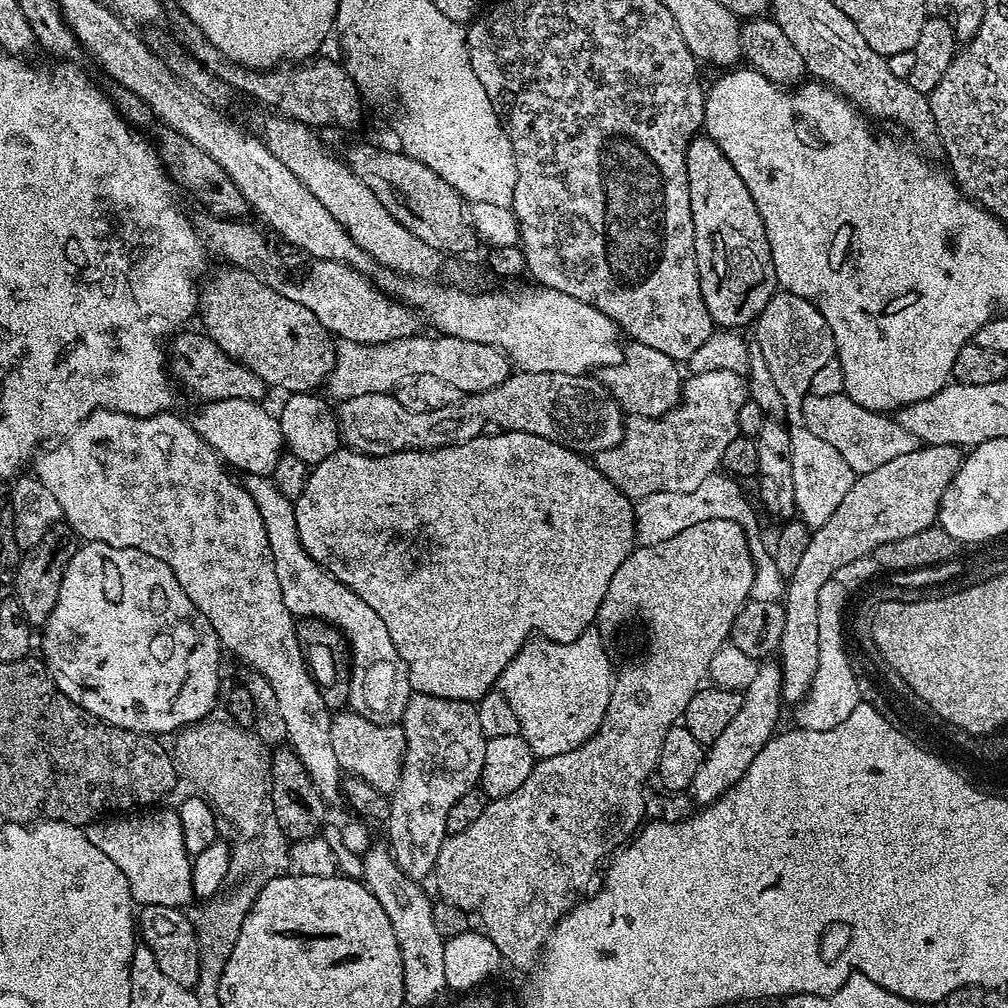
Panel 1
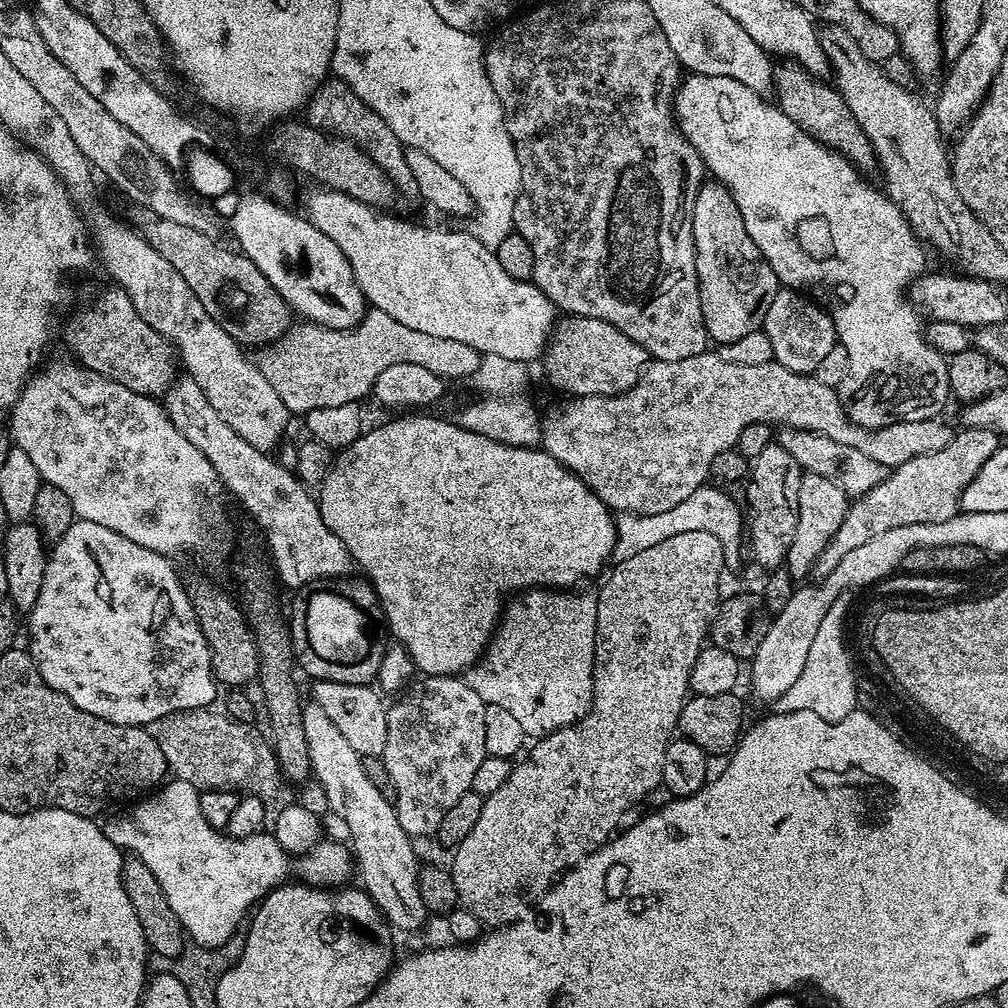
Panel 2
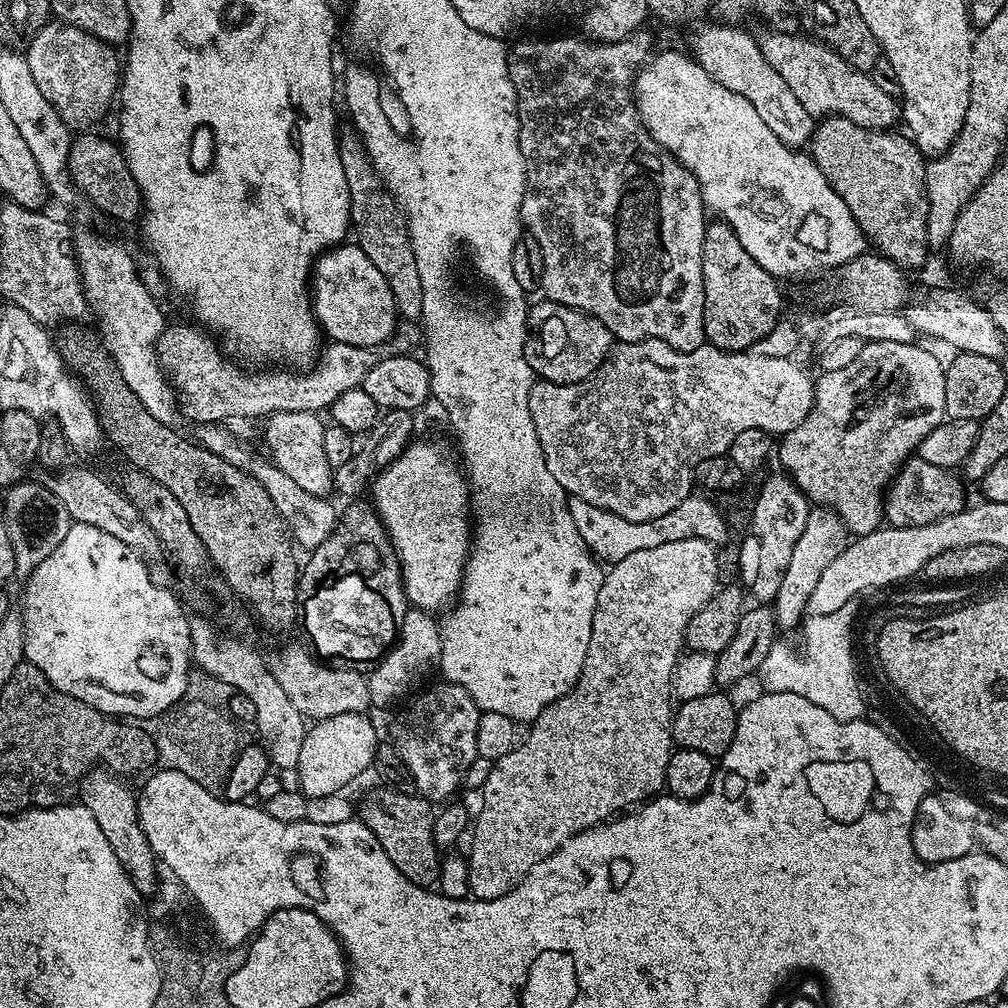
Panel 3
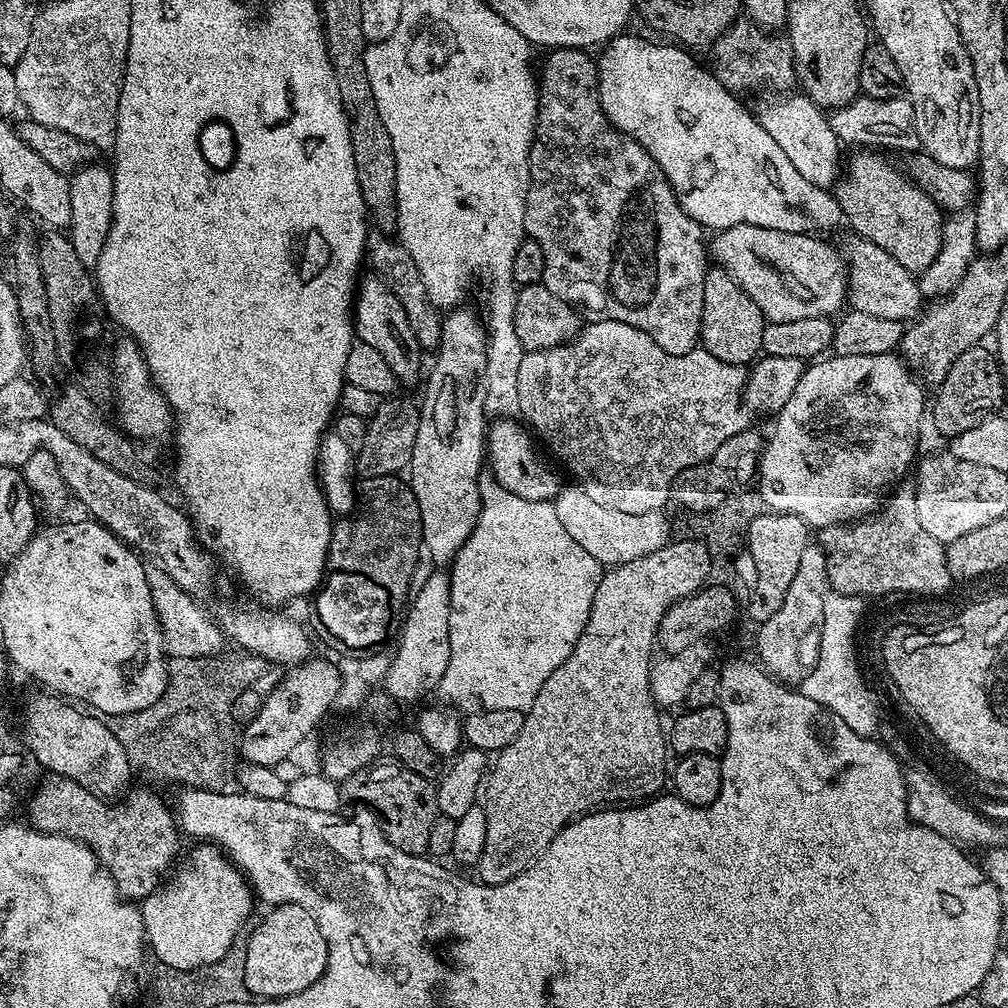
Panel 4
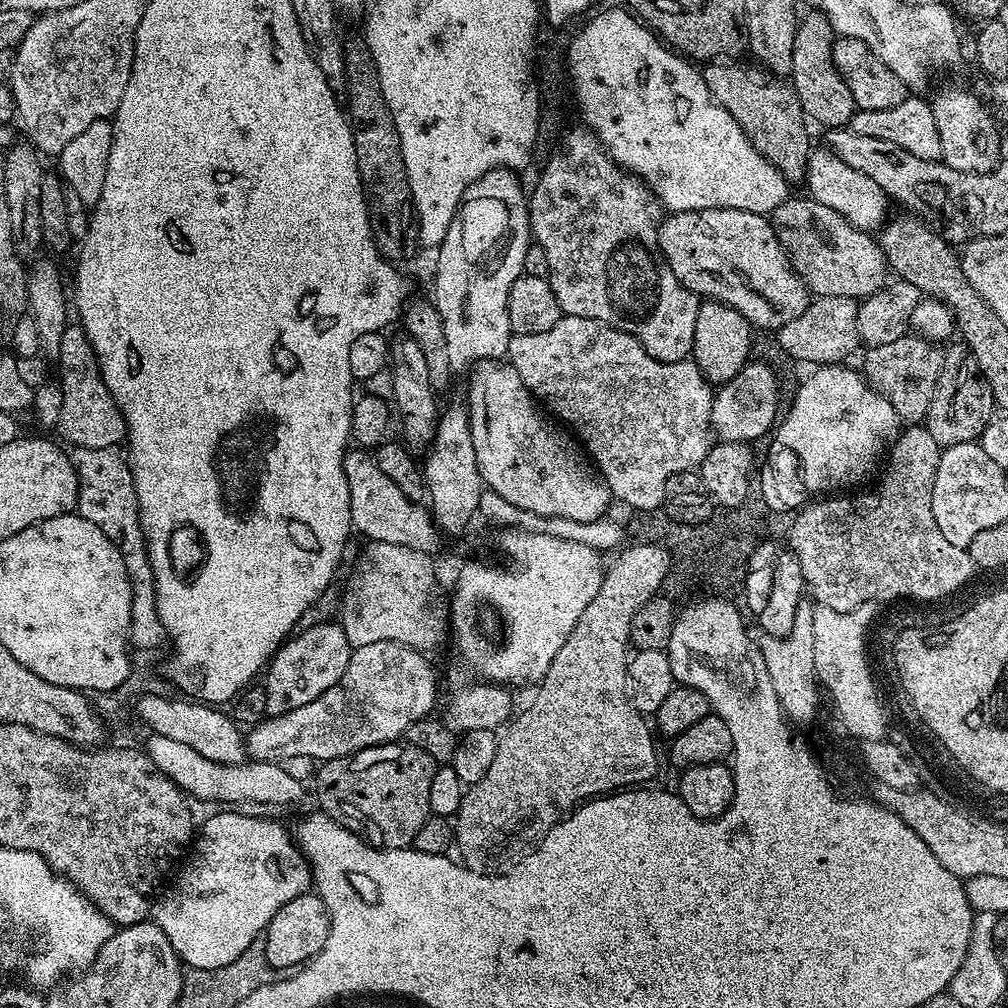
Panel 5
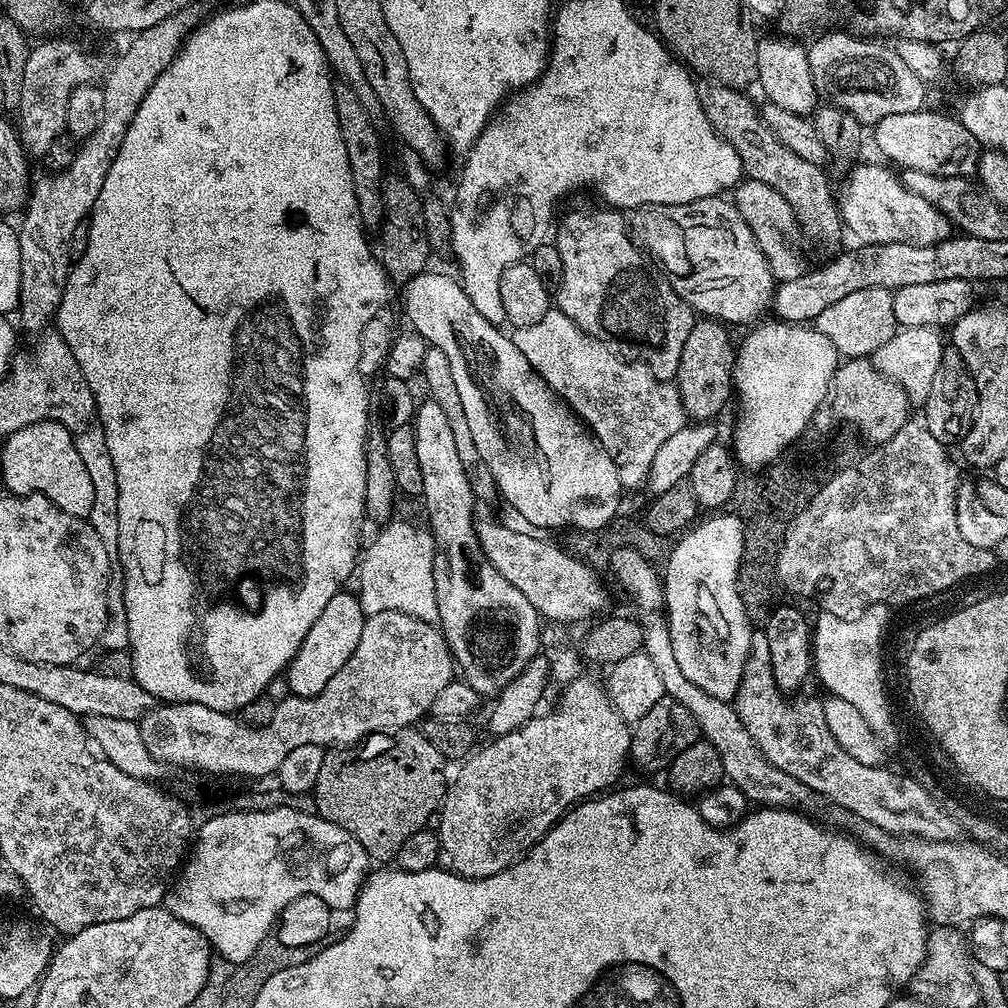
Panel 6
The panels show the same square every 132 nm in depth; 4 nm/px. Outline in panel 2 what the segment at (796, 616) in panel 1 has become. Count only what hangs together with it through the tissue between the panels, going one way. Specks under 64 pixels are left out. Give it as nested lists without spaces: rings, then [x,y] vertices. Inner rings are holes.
[[[961,427],[959,431],[946,446],[942,446],[942,450],[934,450],[934,454],[918,454],[910,458],[910,462],[902,462],[902,466],[891,469],[878,486],[849,503],[842,526],[838,526],[834,538],[830,538],[816,562],[814,572],[817,577],[828,576],[830,570],[854,550],[854,546],[870,542],[874,534],[883,534],[898,526],[914,526],[918,522],[946,522],[946,518],[954,518],[961,511],[960,499],[966,486],[974,482],[974,474],[986,466],[986,458],[999,450],[1002,440],[989,428]]]

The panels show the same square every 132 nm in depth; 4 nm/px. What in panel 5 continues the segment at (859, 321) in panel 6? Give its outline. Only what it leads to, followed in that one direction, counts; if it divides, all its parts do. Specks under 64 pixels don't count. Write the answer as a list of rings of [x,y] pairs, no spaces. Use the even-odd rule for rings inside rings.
[[[817,296],[794,322],[786,322],[775,333],[780,348],[792,360],[801,360],[808,366],[823,366],[847,361],[847,356],[858,348],[856,334],[857,301],[845,296]]]

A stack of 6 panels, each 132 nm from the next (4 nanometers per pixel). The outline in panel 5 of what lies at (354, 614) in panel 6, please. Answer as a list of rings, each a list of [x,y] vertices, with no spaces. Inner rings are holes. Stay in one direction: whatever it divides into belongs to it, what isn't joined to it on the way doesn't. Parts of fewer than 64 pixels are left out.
[[[339,622],[312,624],[303,628],[281,644],[266,669],[262,683],[266,690],[269,717],[298,710],[300,706],[306,706],[306,702],[314,702],[314,698],[326,694],[330,686],[340,681],[352,657],[353,648]]]

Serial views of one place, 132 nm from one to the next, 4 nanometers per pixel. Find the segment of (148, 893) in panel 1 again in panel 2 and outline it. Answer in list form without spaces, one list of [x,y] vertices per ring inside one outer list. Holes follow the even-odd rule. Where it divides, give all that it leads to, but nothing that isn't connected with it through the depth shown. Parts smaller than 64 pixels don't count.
[[[179,778],[169,779],[151,794],[137,799],[129,812],[113,820],[103,821],[102,827],[106,838],[110,838],[116,848],[150,866],[154,878],[158,878],[158,886],[162,886],[162,894],[166,894],[166,902],[170,902],[170,910],[178,914],[178,922],[182,922],[191,943],[224,946],[237,935],[236,927],[245,923],[250,910],[255,909],[257,903],[272,889],[280,887],[289,879],[290,856],[276,841],[276,837],[253,835],[236,839],[221,829],[212,828],[206,818],[202,818],[200,793],[201,789],[190,782]]]

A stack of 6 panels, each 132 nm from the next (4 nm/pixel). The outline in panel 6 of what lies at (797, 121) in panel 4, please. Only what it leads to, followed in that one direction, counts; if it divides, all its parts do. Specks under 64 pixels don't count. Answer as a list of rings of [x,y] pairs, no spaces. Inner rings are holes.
[[[860,164],[856,172],[849,174],[848,185],[844,193],[838,196],[843,227],[847,231],[849,228],[860,244],[937,244],[939,240],[948,239],[950,225],[946,217],[933,204],[926,202],[926,198],[906,188],[903,179],[891,167],[888,168],[879,168],[876,164]]]

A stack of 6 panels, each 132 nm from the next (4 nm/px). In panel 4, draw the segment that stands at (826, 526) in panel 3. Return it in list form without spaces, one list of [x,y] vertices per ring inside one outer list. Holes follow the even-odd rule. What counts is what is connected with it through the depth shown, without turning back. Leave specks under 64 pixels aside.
[[[809,542],[806,550],[802,550],[802,559],[798,562],[798,571],[790,582],[790,590],[786,590],[786,599],[782,606],[770,614],[764,626],[755,632],[754,643],[756,652],[760,655],[759,663],[775,679],[781,682],[792,682],[801,675],[800,640],[804,635],[815,632],[824,618],[824,599],[830,594],[828,583],[828,559],[819,543]]]

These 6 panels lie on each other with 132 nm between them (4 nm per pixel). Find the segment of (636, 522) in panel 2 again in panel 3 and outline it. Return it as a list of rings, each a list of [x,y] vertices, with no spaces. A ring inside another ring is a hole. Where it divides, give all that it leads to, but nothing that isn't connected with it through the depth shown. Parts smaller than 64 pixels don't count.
[[[571,497],[568,501],[570,516],[578,529],[578,534],[582,535],[582,540],[586,542],[589,549],[597,559],[603,563],[613,564],[626,558],[629,554],[634,554],[637,550],[646,550],[655,546],[662,546],[664,540],[674,540],[690,534],[704,534],[712,536],[714,540],[724,538],[724,528],[720,523],[720,517],[714,507],[708,506],[706,502],[700,500],[688,500],[684,502],[674,514],[664,514],[660,518],[646,520],[642,523],[630,522],[629,519],[622,518],[612,511],[602,510],[593,503],[586,502],[585,499]]]

